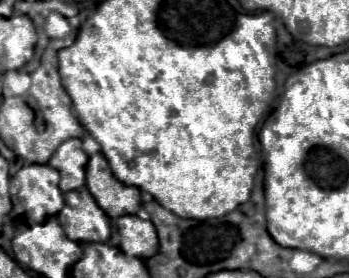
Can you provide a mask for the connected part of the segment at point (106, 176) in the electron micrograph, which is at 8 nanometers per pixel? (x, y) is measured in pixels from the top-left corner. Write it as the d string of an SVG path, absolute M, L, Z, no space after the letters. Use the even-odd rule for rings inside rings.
M101 153L89 157L87 189L111 219L121 215L135 215L141 207L141 191L137 187L127 187L115 179L107 159Z

